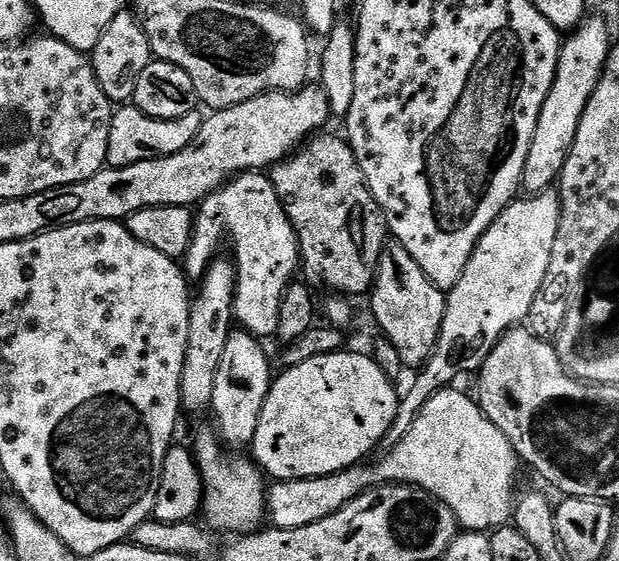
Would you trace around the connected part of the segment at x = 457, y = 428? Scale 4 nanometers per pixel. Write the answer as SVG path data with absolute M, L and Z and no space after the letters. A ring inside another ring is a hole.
M450 386L441 392L436 392L427 402L427 406L419 410L415 422L411 422L411 430L407 430L403 442L399 442L399 446L388 449L384 455L382 460L377 460L374 464L359 463L354 468L330 476L276 481L267 492L268 523L275 528L311 526L311 522L319 522L319 518L327 518L335 514L335 510L347 506L355 498L363 495L368 488L376 488L378 484L410 484L427 490L435 498L447 502L447 506L451 506L455 514L458 525L470 532L489 534L510 523L515 512L515 493L518 491L517 452L503 434L503 430L499 430L495 422L486 418L480 403L474 397L472 400L467 393L460 392L457 386Z

